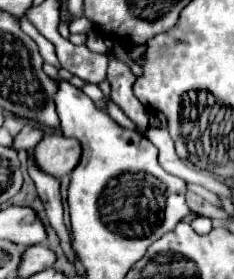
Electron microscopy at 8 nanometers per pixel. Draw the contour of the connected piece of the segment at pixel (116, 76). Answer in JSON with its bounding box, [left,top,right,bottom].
[108,54,150,132]

